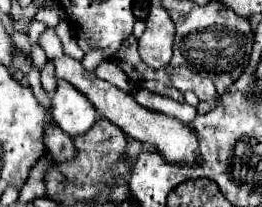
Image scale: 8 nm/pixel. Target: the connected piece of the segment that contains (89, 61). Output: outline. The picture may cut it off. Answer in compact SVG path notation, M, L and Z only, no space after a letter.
M91 49L85 57L83 57L83 67L87 71L95 71L103 61L107 61L105 53L101 53L101 49Z

